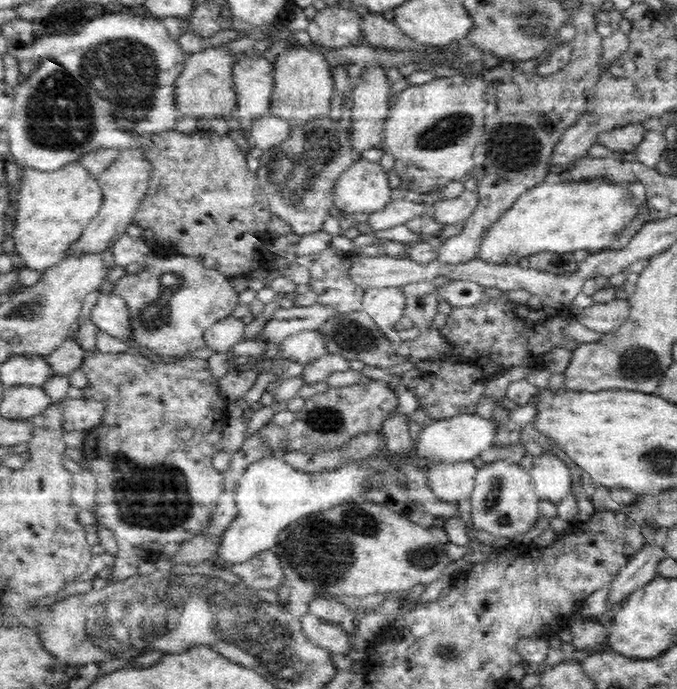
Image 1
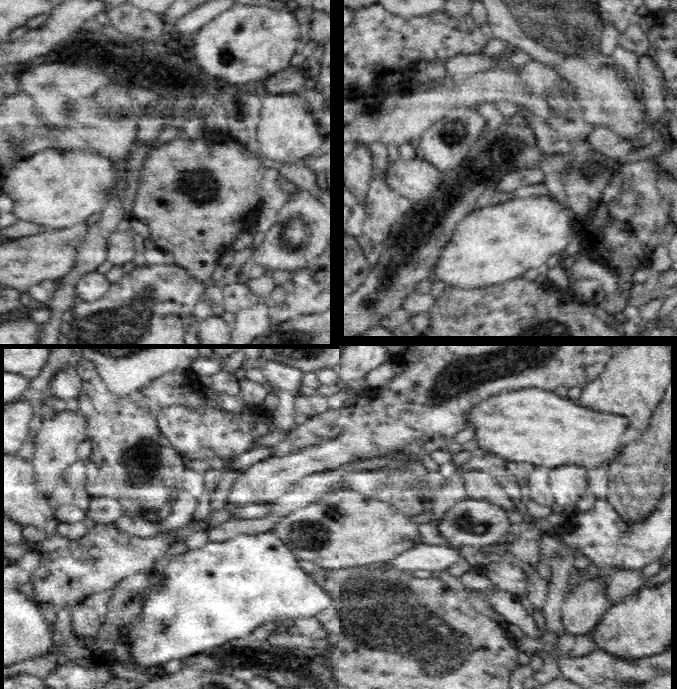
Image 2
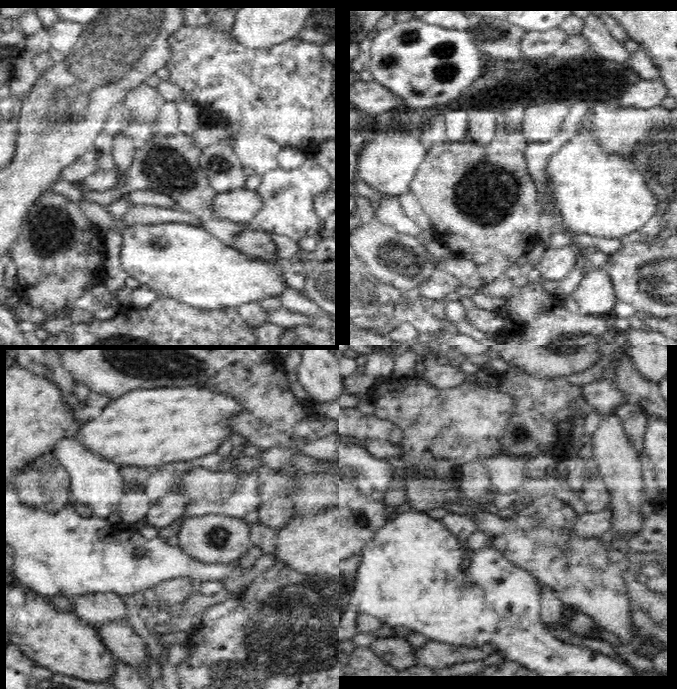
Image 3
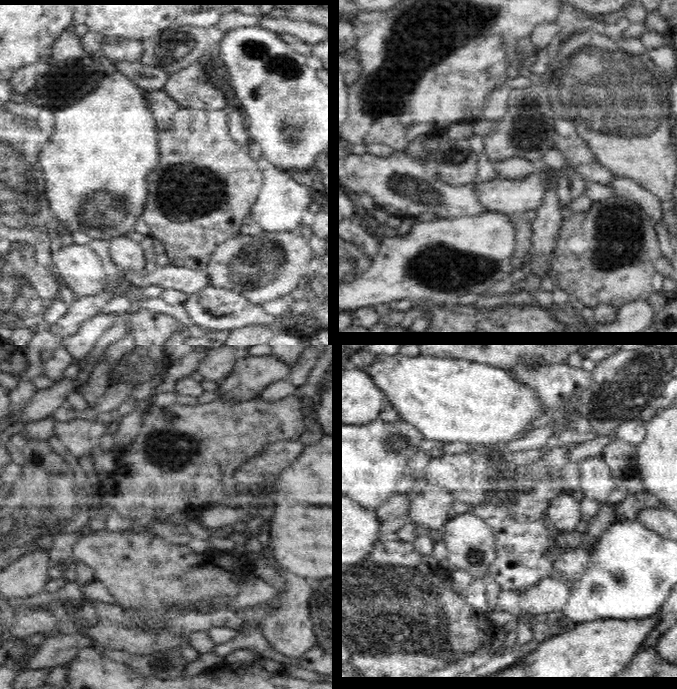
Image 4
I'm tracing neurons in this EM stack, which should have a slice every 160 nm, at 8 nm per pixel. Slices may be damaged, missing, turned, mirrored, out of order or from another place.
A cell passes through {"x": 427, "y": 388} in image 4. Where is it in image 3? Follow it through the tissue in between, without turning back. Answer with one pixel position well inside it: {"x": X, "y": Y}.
{"x": 146, "y": 429}

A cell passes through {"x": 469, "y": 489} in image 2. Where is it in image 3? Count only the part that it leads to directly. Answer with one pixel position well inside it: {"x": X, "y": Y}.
{"x": 171, "y": 507}

